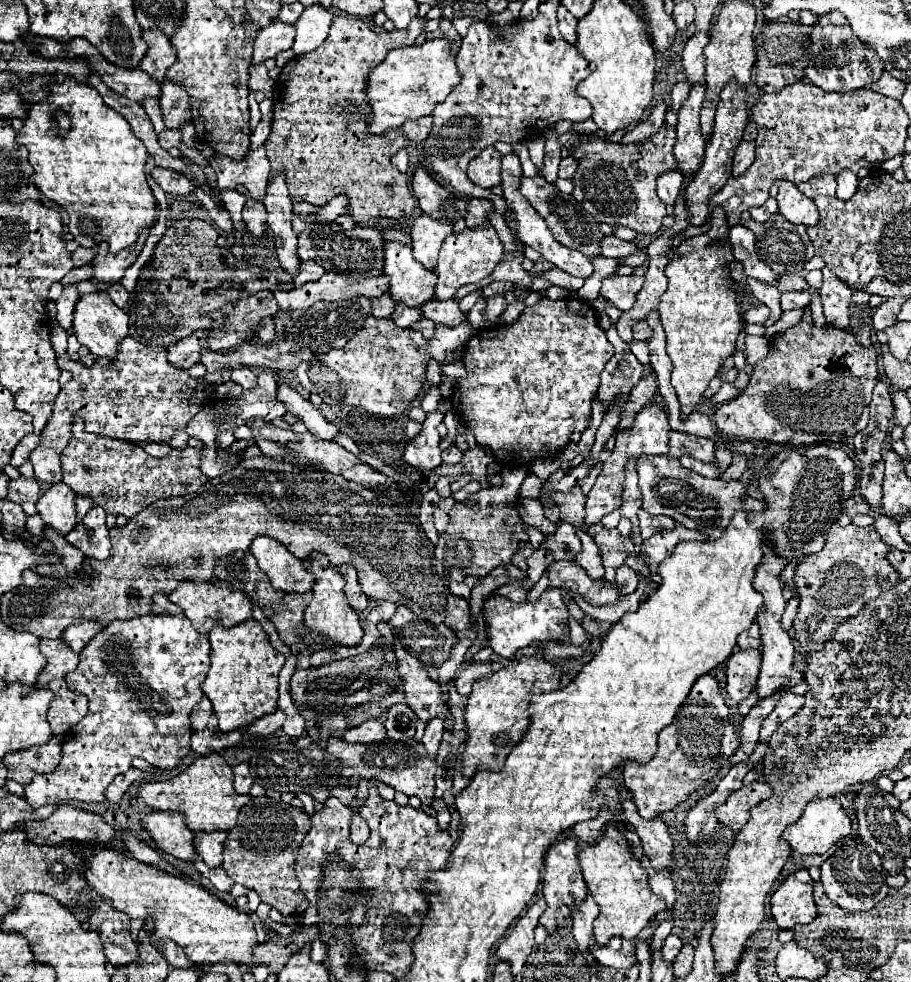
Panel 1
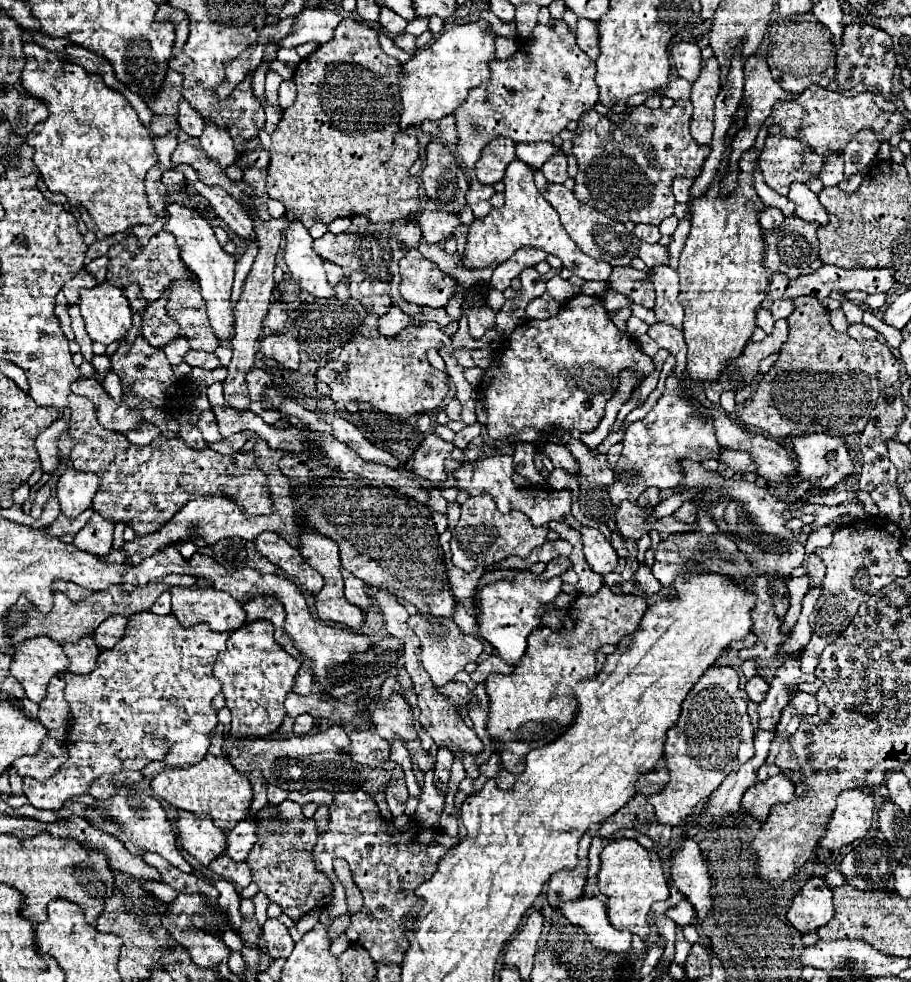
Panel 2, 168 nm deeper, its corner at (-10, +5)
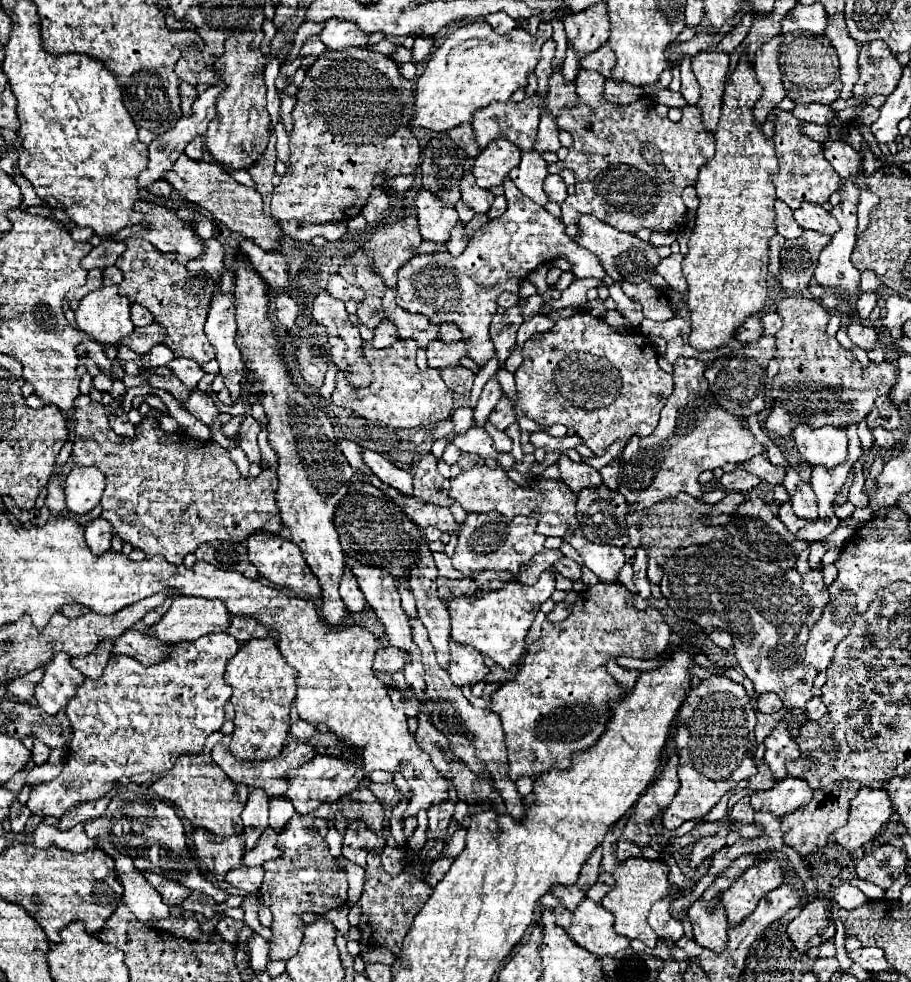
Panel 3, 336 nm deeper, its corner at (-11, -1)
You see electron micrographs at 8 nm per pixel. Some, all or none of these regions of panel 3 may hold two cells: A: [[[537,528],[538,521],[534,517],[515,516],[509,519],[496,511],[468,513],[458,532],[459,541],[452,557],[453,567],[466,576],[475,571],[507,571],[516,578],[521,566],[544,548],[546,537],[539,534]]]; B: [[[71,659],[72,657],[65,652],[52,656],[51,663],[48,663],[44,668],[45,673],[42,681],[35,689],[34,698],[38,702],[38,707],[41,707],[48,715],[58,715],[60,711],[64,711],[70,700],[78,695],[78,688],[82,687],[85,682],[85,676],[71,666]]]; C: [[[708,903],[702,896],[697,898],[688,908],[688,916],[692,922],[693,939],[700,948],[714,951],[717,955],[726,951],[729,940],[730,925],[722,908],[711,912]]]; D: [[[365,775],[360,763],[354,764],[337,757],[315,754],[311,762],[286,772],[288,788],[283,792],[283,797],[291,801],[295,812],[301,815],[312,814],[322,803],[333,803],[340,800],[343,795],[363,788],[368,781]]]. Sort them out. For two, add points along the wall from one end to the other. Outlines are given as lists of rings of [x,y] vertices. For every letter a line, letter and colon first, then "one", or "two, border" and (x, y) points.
A: one
B: one
C: one
D: one

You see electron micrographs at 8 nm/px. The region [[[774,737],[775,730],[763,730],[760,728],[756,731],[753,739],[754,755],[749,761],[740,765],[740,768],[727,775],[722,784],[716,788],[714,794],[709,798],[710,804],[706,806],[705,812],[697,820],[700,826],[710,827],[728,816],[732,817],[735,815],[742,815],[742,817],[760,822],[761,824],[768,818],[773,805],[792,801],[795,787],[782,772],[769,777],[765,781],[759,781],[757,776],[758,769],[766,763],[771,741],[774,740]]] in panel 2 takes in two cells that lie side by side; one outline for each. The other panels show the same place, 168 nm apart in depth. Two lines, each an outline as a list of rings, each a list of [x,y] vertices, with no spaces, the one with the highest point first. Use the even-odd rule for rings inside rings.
[[[760,728],[756,731],[753,739],[754,755],[749,761],[740,765],[740,768],[727,775],[722,784],[716,788],[709,798],[710,804],[697,820],[700,826],[710,827],[728,816],[740,815],[742,796],[748,788],[758,783],[758,769],[766,763],[774,737],[775,730]]]
[[[782,772],[765,781],[758,781],[744,792],[740,801],[740,815],[761,824],[768,818],[773,805],[792,801],[794,791],[793,783]]]

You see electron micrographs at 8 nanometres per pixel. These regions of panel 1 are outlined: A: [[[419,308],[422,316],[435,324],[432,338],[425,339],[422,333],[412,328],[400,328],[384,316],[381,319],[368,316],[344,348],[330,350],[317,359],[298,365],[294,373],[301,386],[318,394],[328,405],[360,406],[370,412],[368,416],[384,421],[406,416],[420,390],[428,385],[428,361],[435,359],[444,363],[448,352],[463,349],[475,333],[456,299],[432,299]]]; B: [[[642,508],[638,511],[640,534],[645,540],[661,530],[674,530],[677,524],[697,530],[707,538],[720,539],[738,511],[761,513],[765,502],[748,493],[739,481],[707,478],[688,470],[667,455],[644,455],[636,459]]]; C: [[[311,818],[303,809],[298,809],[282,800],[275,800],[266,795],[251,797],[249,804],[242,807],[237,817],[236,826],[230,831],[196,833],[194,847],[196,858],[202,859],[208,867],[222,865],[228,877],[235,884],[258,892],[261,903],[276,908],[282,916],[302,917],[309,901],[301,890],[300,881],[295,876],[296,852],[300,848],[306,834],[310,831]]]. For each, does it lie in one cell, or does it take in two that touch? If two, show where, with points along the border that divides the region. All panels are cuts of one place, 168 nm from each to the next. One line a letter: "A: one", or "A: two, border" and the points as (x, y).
A: two, border (465, 321), (452, 327), (442, 324), (435, 325)
B: two, border (641, 509), (643, 508), (653, 514), (667, 515), (678, 523)
C: two, border (228, 831), (223, 844), (221, 864)

